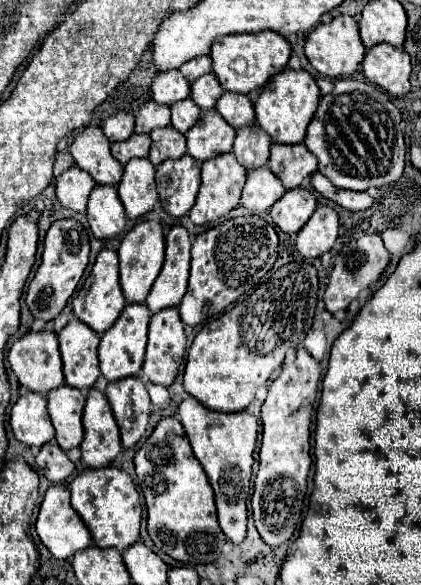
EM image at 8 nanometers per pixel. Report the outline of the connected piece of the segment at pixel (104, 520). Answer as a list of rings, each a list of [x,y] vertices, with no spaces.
[[[116,466],[88,468],[86,472],[78,474],[72,480],[70,492],[72,492],[72,508],[86,522],[96,546],[118,548],[122,552],[124,548],[132,546],[138,540],[140,516],[142,516],[140,494],[132,478],[122,468]]]

